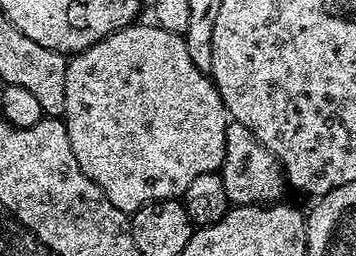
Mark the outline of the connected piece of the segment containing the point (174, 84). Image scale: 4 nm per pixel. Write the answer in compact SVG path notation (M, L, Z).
M130 25L112 31L103 41L91 45L85 51L79 51L68 60L66 69L66 103L63 116L63 129L71 141L71 153L75 153L75 161L79 161L79 169L103 189L107 201L115 205L115 209L126 213L138 211L143 205L152 203L155 199L181 199L187 185L195 181L203 173L220 172L223 153L225 152L225 131L230 125L229 110L223 105L223 97L219 97L217 87L206 72L200 71L191 61L191 53L187 53L187 45L182 36L171 33L156 25L141 27Z

